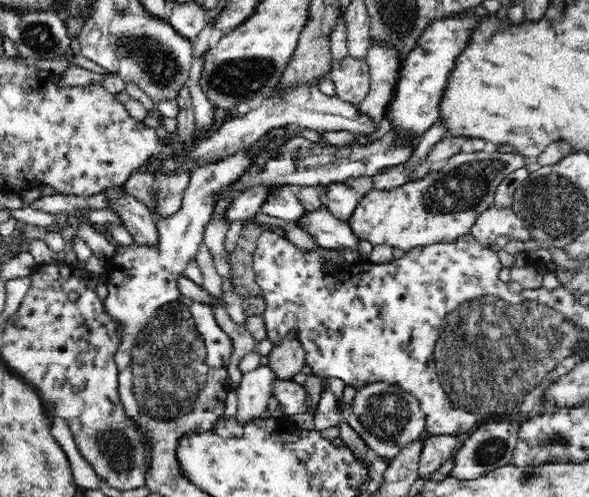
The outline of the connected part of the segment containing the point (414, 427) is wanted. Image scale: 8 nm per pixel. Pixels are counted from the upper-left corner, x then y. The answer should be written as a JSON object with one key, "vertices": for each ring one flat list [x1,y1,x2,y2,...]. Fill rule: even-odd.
{"vertices":[[372,382,357,390,353,403,345,407,341,415,361,435,374,456,391,460,405,445,417,440,426,430,426,416,417,399,397,385,389,385,389,382]]}

